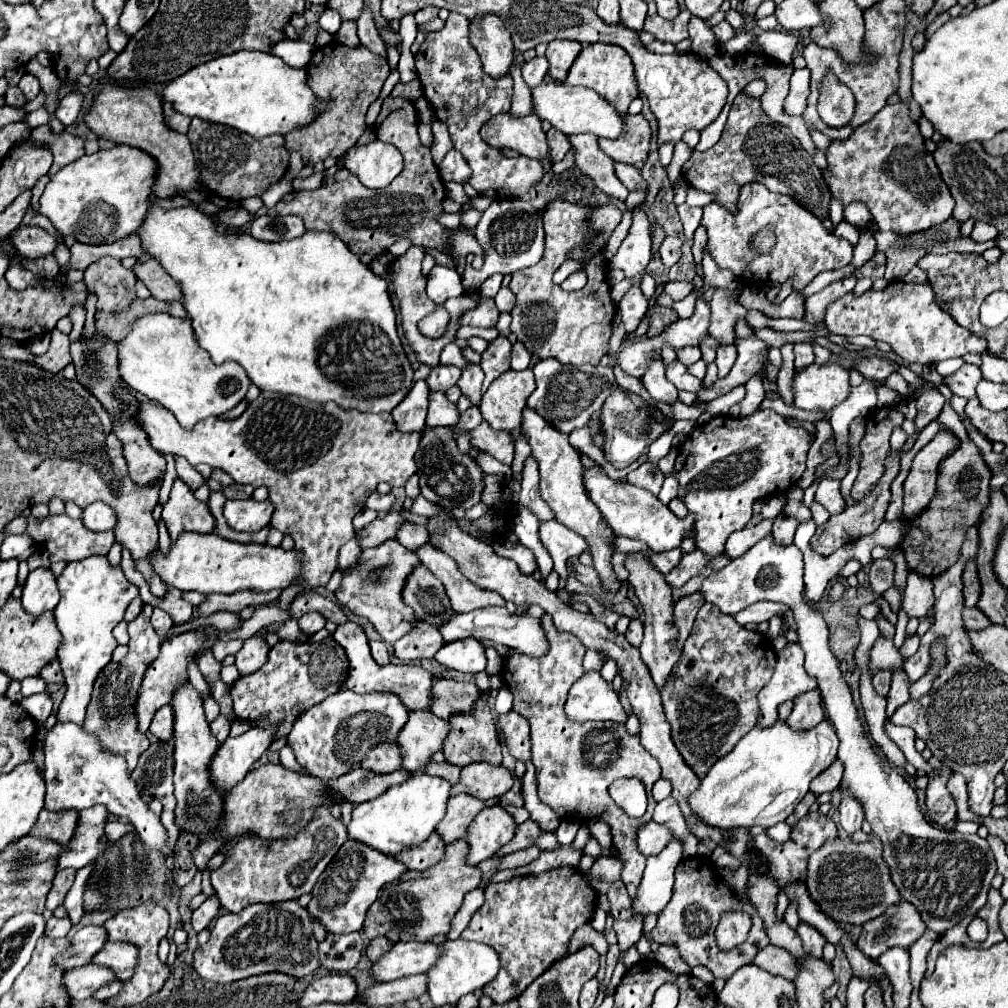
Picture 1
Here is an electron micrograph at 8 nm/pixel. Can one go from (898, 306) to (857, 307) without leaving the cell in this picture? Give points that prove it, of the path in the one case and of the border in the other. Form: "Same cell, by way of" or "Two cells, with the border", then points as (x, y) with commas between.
Same cell, by way of (872, 308)

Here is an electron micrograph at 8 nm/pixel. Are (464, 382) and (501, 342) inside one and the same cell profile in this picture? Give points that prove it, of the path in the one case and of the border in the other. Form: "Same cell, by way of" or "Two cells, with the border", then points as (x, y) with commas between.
Two cells, with the border (480, 363), (481, 371), (484, 371), (485, 374), (485, 378), (481, 389), (482, 394)

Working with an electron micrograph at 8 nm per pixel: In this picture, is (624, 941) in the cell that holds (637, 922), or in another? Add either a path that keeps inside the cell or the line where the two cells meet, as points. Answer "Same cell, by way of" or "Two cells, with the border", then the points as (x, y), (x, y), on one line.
Same cell, by way of (631, 932)

